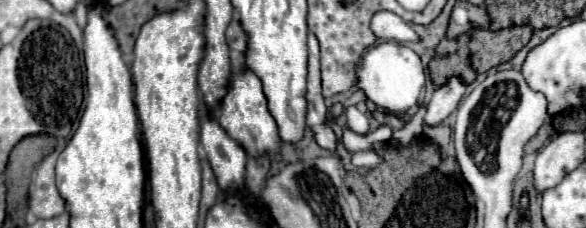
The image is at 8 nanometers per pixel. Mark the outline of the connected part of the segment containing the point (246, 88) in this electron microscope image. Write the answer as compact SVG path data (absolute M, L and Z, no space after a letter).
M240 67L240 71L232 71L228 85L226 85L226 95L220 101L220 117L218 123L222 125L222 129L236 141L240 141L246 147L246 153L252 157L258 157L262 153L278 153L278 127L276 121L268 109L268 101L266 95L262 91L262 83L260 79L246 67Z

